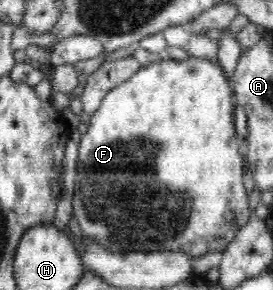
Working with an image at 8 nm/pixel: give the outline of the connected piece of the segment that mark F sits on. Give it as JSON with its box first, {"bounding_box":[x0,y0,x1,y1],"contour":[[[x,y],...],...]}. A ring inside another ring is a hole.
{"bounding_box":[73,56,253,257],"contour":[[[189,56],[184,60],[168,58],[157,61],[157,63],[151,63],[151,65],[142,66],[128,81],[117,85],[105,94],[99,109],[90,115],[87,132],[82,135],[78,148],[76,175],[79,179],[75,179],[74,183],[73,206],[75,211],[73,213],[75,225],[79,221],[79,229],[81,229],[83,237],[90,237],[113,253],[122,253],[123,251],[127,253],[129,251],[143,252],[151,249],[155,251],[185,252],[194,257],[201,257],[201,255],[207,255],[207,253],[213,251],[225,251],[225,247],[233,241],[233,237],[237,235],[239,229],[243,228],[245,223],[253,216],[251,215],[251,208],[247,204],[249,200],[247,200],[247,189],[245,188],[245,181],[243,181],[244,159],[239,153],[241,141],[237,139],[237,133],[235,132],[233,120],[235,100],[231,85],[230,79],[225,76],[225,72],[223,72],[223,68],[218,64],[218,61],[195,59]],[[137,175],[141,175],[141,179],[145,177],[145,183],[139,183],[139,191],[133,189],[133,185],[135,185],[133,181],[137,179]]]}

